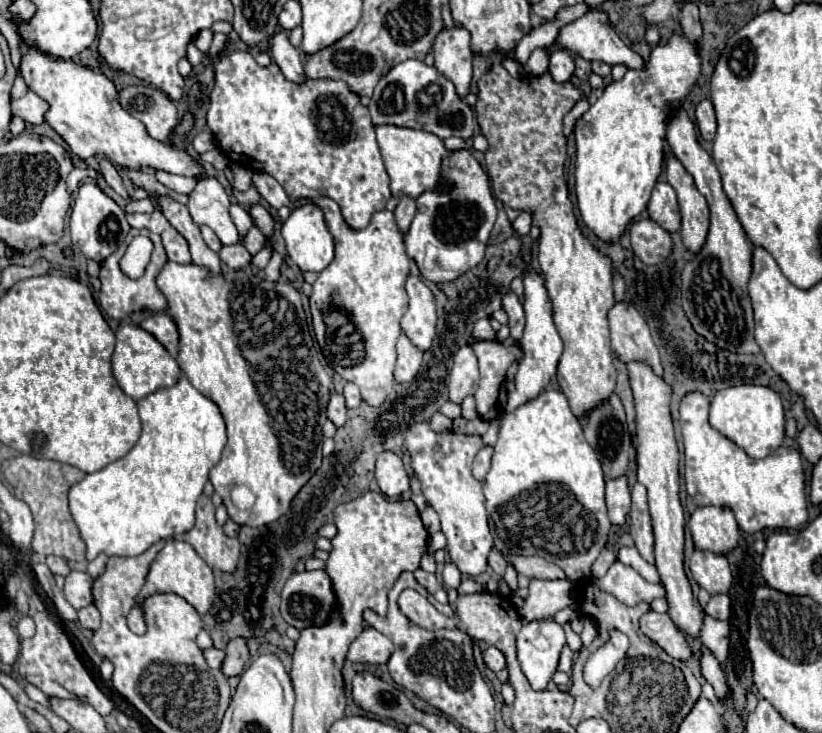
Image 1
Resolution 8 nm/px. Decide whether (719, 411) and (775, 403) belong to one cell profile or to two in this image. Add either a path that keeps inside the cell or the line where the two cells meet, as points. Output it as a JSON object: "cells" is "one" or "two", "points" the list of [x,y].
{"cells":"one","points":[[765,400]]}

